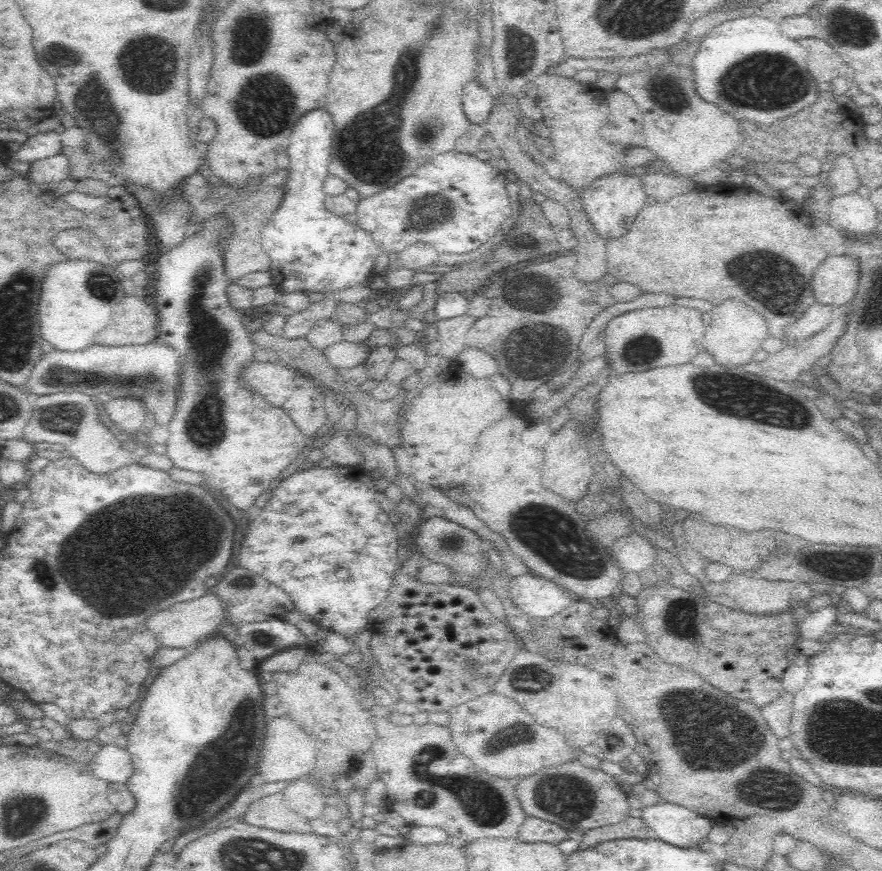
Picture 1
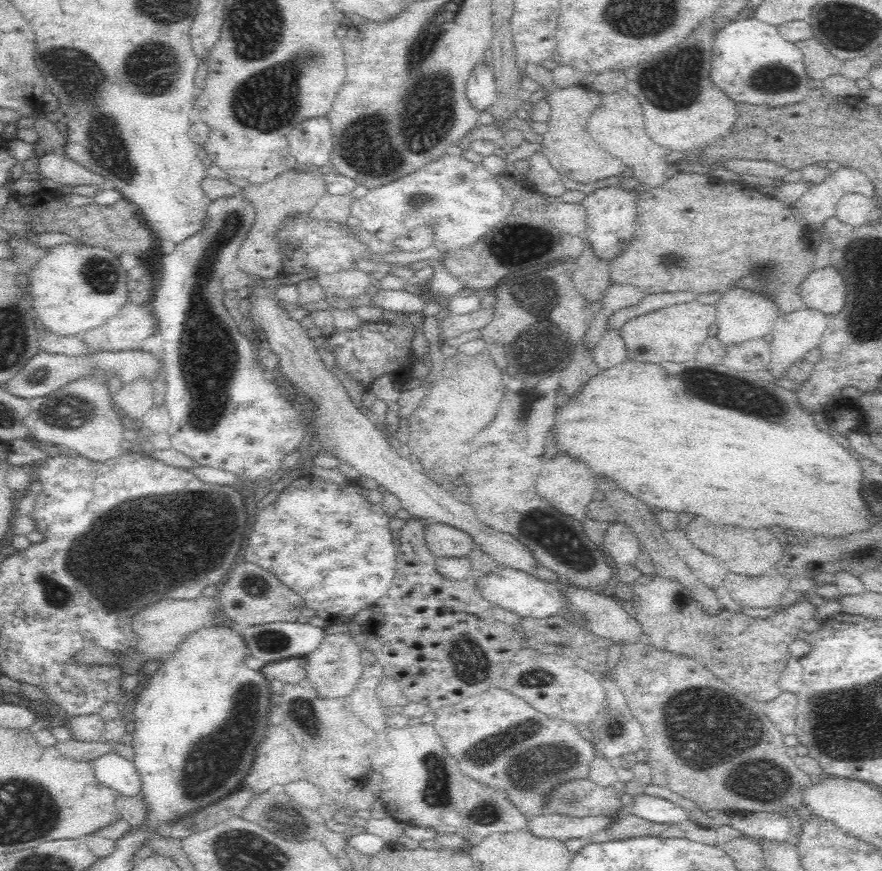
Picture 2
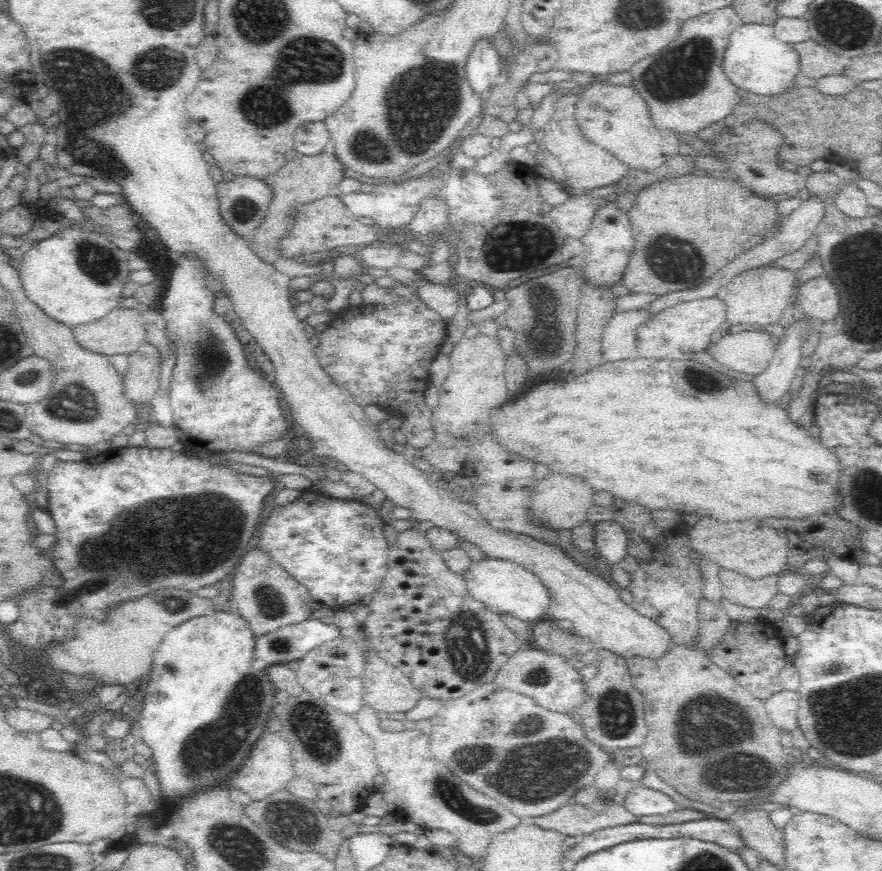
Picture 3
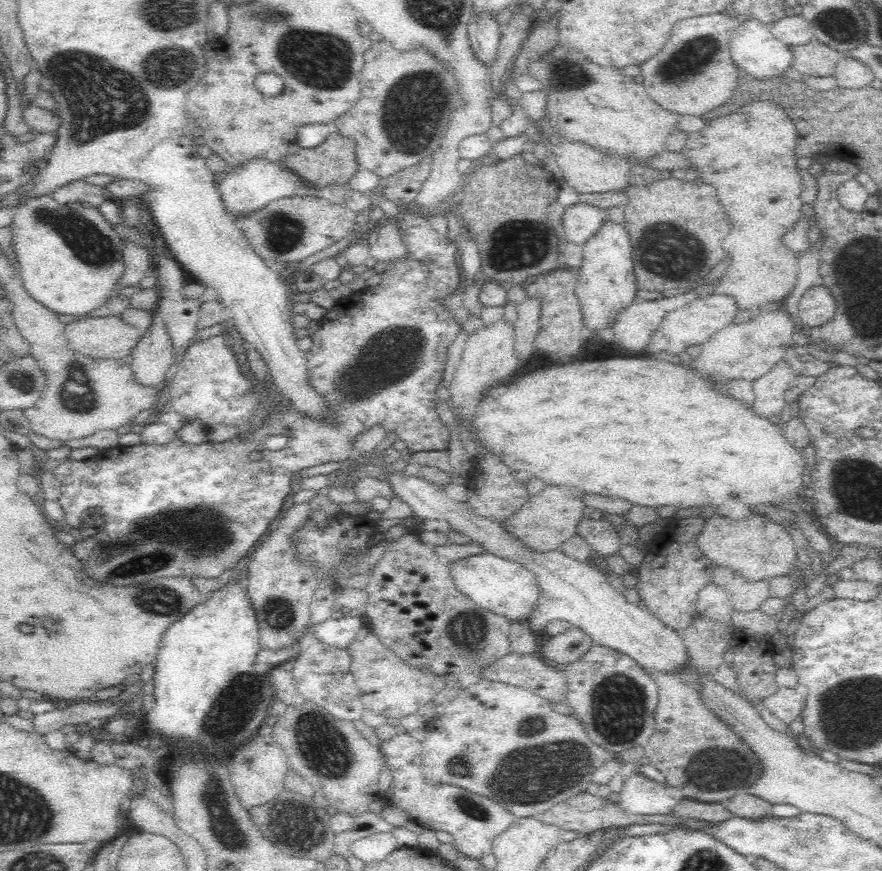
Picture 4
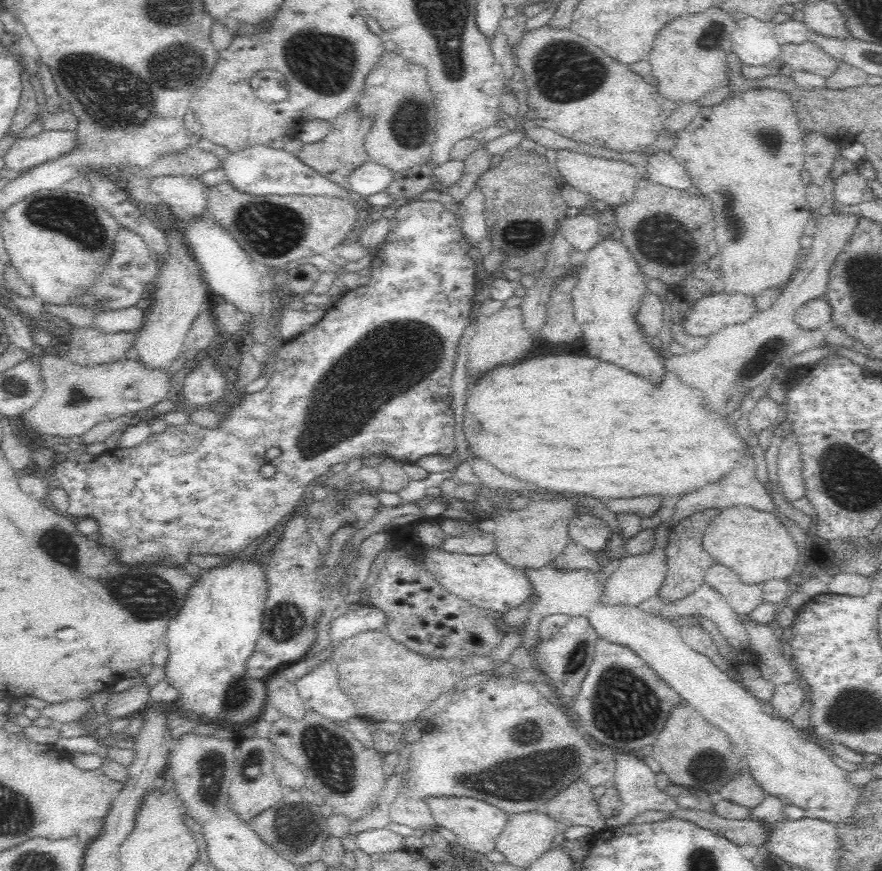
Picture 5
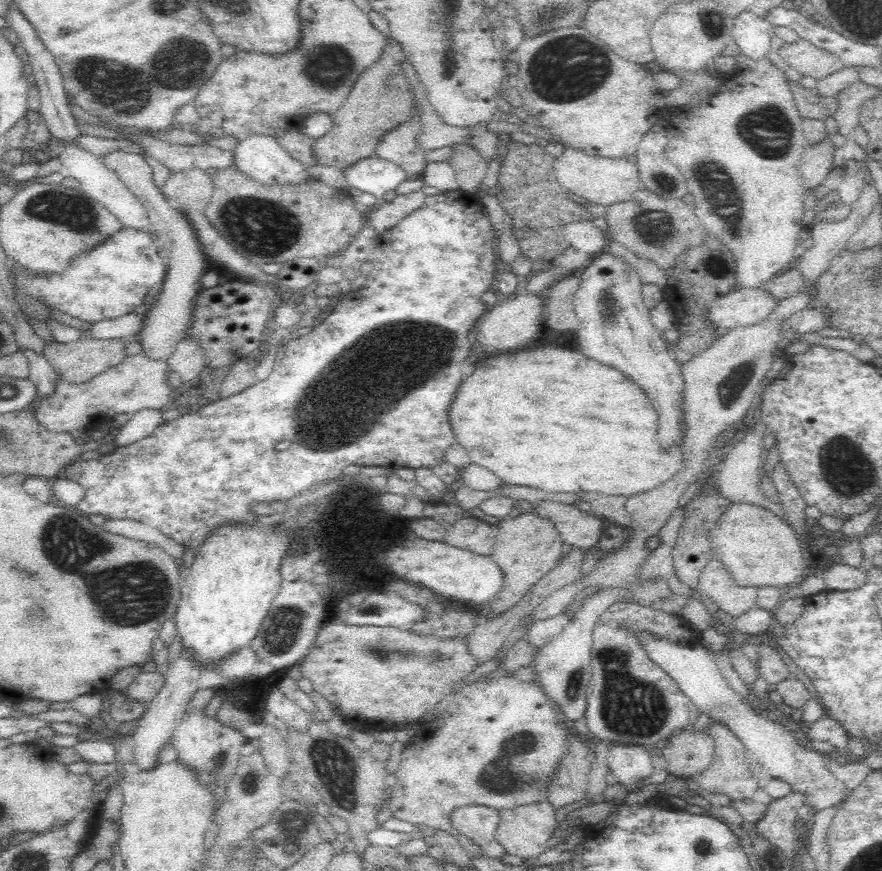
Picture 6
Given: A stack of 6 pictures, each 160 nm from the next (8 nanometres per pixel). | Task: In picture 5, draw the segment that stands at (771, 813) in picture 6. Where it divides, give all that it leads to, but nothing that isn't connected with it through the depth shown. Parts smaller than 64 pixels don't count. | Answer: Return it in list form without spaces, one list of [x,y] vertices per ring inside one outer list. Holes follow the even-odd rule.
[[[680,808],[674,810],[674,812],[670,812],[668,819],[692,822],[700,826],[700,828],[720,833],[720,835],[739,846],[744,844],[759,846],[760,844],[764,844],[766,838],[768,838],[768,833],[764,829],[764,823],[758,820],[727,819],[710,811]]]

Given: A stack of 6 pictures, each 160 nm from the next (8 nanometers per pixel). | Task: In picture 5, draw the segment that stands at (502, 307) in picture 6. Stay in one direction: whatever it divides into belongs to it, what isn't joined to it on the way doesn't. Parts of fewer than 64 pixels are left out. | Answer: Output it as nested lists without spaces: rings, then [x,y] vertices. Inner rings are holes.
[[[520,307],[501,308],[487,317],[480,317],[477,331],[467,345],[468,372],[470,376],[480,378],[488,370],[502,366],[502,364],[514,364],[514,360],[522,360],[528,356],[532,348],[532,336],[530,331],[522,326],[522,311]]]

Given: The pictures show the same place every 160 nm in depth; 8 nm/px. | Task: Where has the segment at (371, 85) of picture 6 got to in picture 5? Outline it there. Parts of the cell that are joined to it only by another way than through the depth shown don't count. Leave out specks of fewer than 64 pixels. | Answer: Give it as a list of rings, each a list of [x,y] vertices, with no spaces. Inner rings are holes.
[[[354,104],[349,109],[346,109],[346,112],[339,114],[330,121],[331,129],[325,138],[314,144],[305,144],[295,156],[306,166],[314,169],[328,180],[350,190],[349,173],[362,166],[369,158],[364,144],[366,134],[368,134],[368,130],[372,126],[372,119],[360,115],[360,111],[356,109],[356,104]]]

